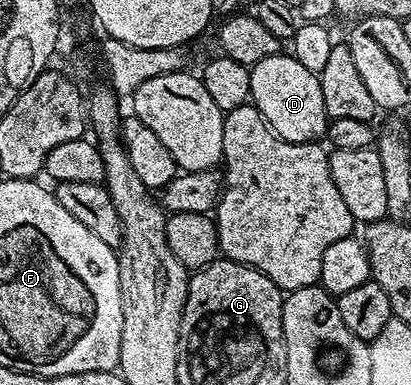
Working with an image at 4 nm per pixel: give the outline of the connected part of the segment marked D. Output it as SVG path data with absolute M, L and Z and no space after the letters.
M277 53L250 66L250 101L264 115L270 130L288 143L318 143L327 136L328 118L318 74L308 71L293 55Z

